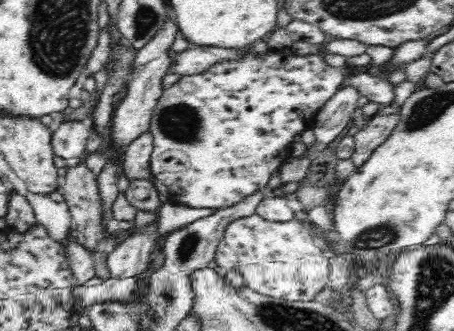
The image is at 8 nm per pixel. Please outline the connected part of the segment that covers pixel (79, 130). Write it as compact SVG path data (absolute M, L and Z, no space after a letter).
M78 120L59 122L58 129L51 136L55 155L64 159L82 158L89 136L89 126L85 121Z

